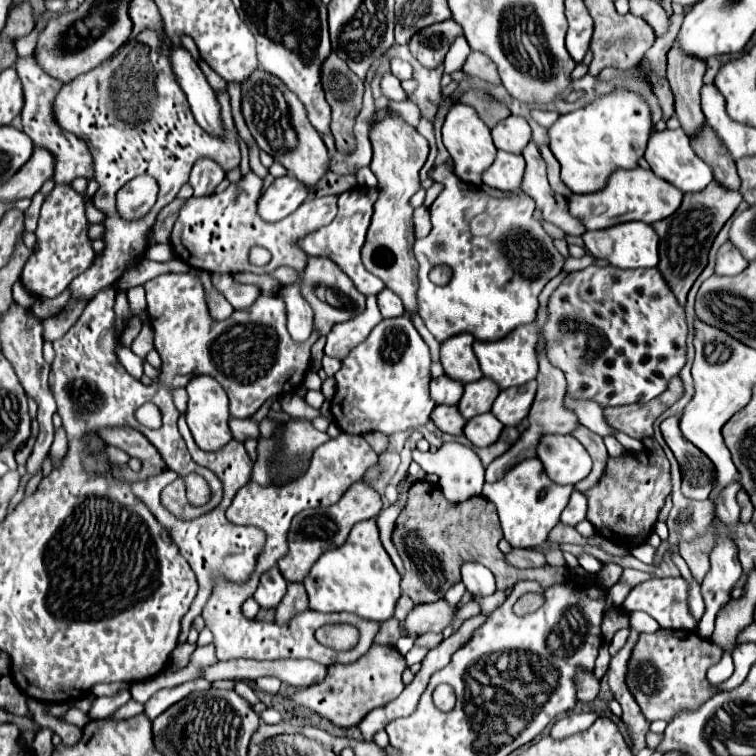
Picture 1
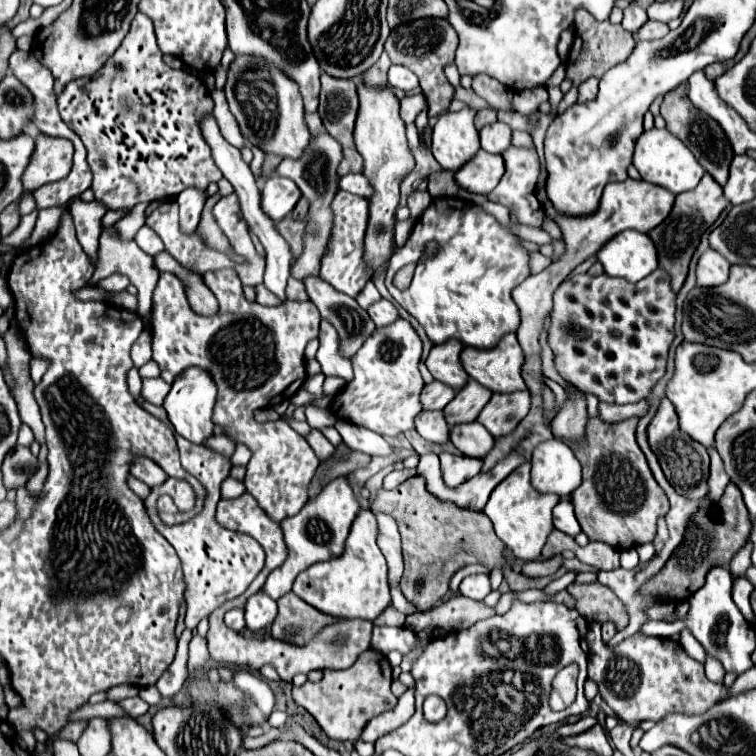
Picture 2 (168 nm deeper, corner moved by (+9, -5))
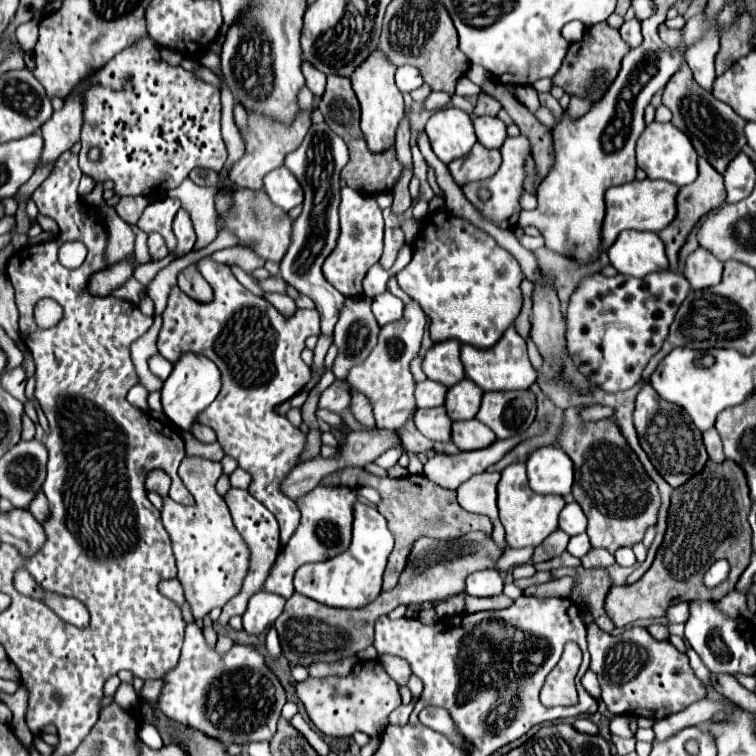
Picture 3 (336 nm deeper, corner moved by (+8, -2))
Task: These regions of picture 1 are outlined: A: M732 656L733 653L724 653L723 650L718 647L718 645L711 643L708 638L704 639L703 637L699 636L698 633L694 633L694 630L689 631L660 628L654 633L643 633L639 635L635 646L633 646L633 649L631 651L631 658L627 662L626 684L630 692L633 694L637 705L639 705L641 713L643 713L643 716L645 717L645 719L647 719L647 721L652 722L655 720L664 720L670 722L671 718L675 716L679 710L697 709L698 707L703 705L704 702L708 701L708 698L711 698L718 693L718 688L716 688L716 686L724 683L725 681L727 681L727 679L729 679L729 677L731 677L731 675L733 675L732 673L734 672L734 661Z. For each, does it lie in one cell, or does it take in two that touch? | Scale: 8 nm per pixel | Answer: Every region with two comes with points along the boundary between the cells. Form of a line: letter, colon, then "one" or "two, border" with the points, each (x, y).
A: two, border (724, 653), (706, 672), (706, 678), (715, 686)

